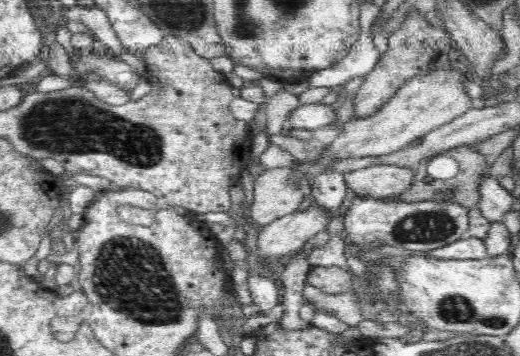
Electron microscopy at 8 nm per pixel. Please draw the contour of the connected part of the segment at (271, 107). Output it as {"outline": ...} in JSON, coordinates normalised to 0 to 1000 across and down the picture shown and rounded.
{"outline":[[[542,244],[515,278],[512,292],[510,365],[515,376],[527,379],[550,365],[554,326],[577,295],[577,287],[573,270]]]}

